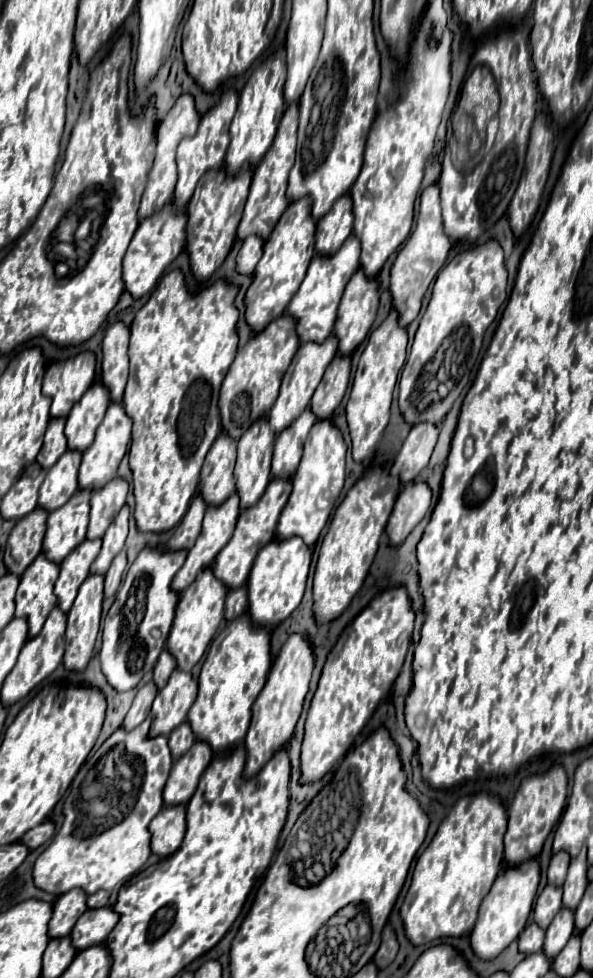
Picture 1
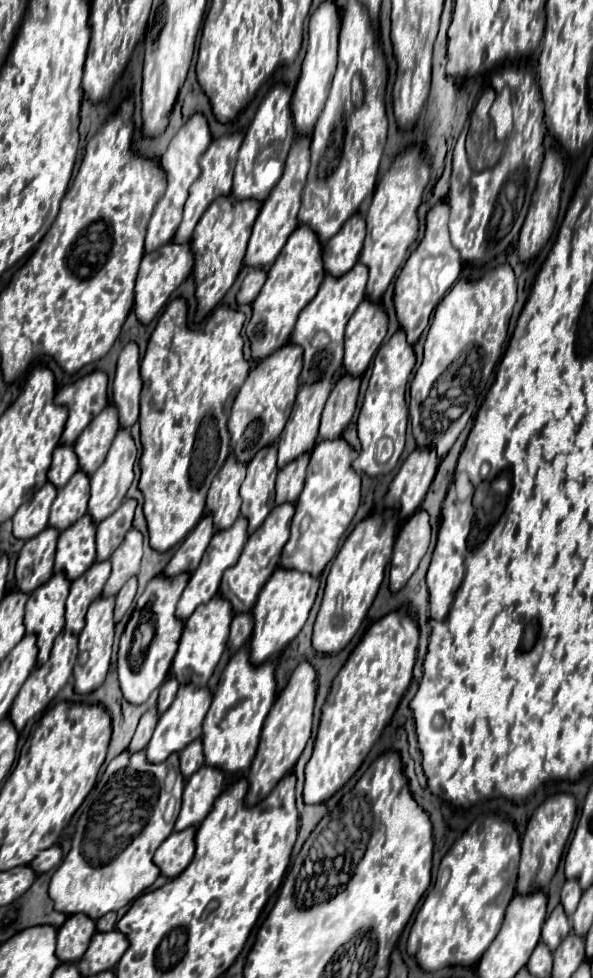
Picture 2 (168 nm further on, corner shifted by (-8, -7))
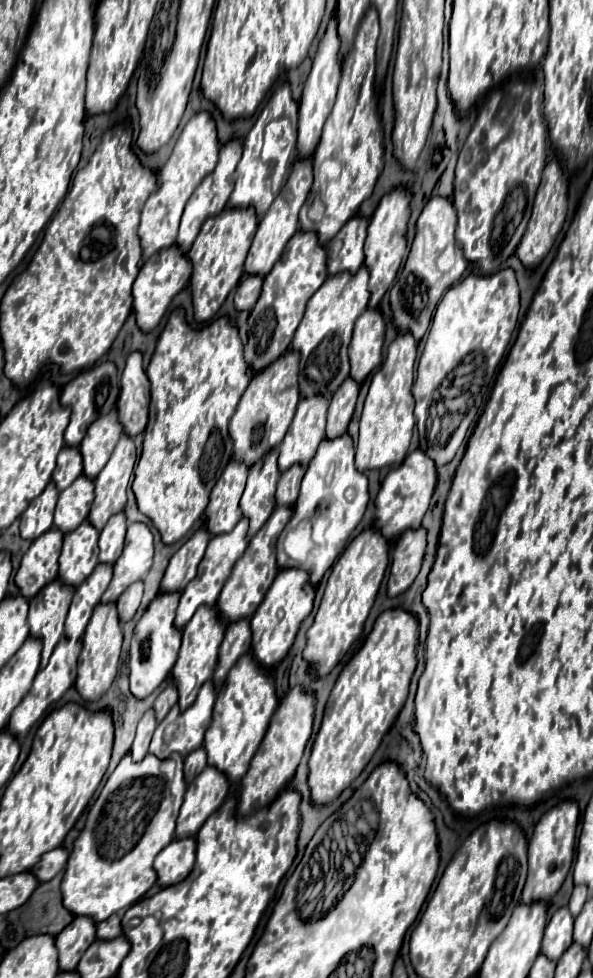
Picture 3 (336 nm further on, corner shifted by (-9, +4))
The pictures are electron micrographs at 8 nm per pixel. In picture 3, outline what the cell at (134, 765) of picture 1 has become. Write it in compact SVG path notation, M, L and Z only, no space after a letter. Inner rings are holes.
M130 755L120 759L100 795L88 807L86 825L74 841L60 883L62 903L72 915L88 915L98 923L142 899L156 883L156 871L152 867L154 857L174 839L178 813L172 811L172 801L158 757L146 755L138 763L132 761ZM146 837L150 837L150 847L146 845Z

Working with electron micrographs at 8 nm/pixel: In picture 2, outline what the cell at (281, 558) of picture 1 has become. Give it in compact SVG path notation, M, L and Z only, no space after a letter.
M277 568L273 572L271 580L263 586L259 600L253 608L255 630L249 642L251 664L263 664L267 660L275 660L283 652L283 648L301 632L303 624L309 618L309 610L315 602L317 590L319 590L319 580L307 572L283 570L283 568Z

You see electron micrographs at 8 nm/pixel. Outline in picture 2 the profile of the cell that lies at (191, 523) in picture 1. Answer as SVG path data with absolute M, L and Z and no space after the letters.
M203 516L203 520L195 526L195 530L183 540L183 544L179 546L179 550L175 552L175 556L171 558L171 562L167 564L163 576L167 578L173 578L173 576L179 576L183 572L187 574L193 574L195 568L199 566L201 562L201 556L213 536L213 520L211 516Z

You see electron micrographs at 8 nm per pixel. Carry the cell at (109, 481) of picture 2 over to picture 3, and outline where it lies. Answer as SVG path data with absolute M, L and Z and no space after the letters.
M122 433L110 461L94 479L96 499L90 509L90 523L96 529L102 529L114 513L122 511L126 505L126 487L136 463L136 449L130 435Z

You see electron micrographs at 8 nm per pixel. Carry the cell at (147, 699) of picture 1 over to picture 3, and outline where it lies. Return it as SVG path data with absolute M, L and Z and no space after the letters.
M150 709L142 715L138 729L136 729L136 737L134 737L134 743L130 749L130 755L134 761L144 759L144 755L148 753L148 745L150 745L154 729L156 729L156 717L154 717L154 709Z

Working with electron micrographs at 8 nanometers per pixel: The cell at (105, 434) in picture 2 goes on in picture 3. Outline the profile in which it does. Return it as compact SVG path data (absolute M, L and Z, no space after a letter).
M112 409L106 415L100 415L86 431L80 453L84 457L84 475L88 479L96 479L96 473L108 463L108 457L112 455L112 449L116 447L116 441L122 435L122 425L116 417L116 409Z

